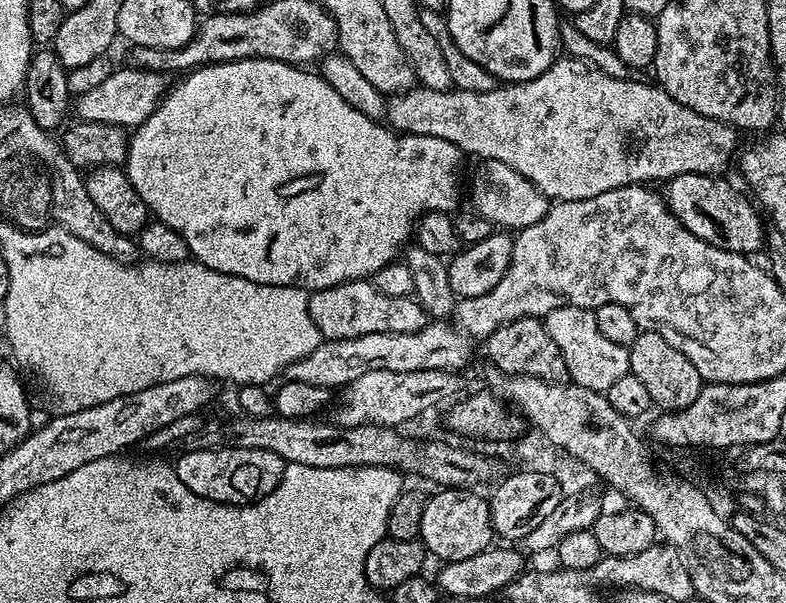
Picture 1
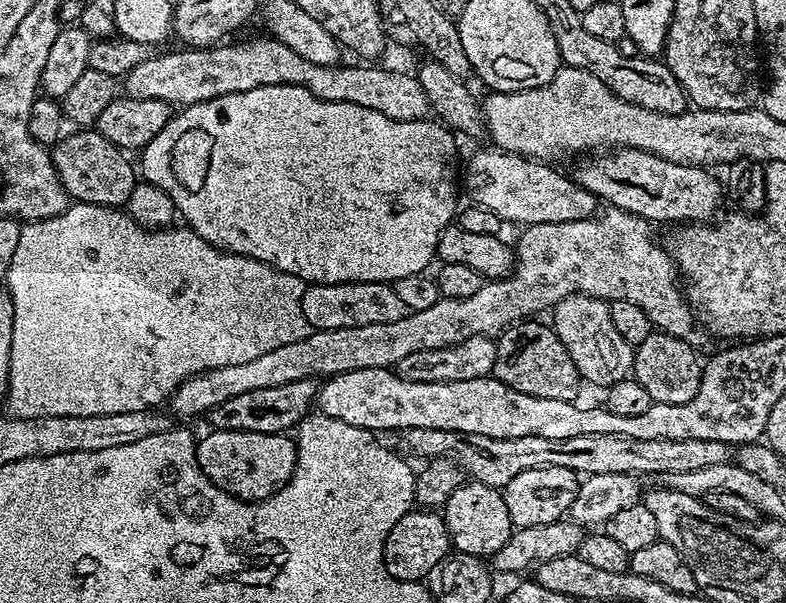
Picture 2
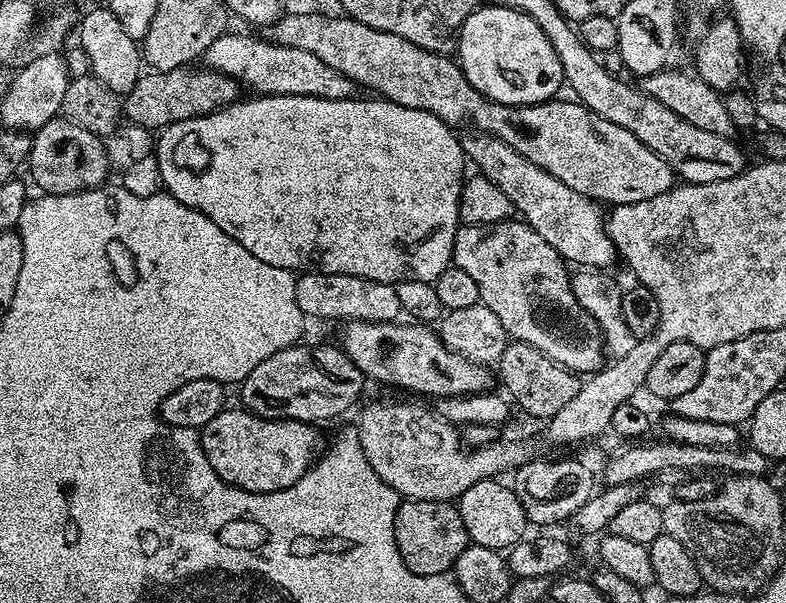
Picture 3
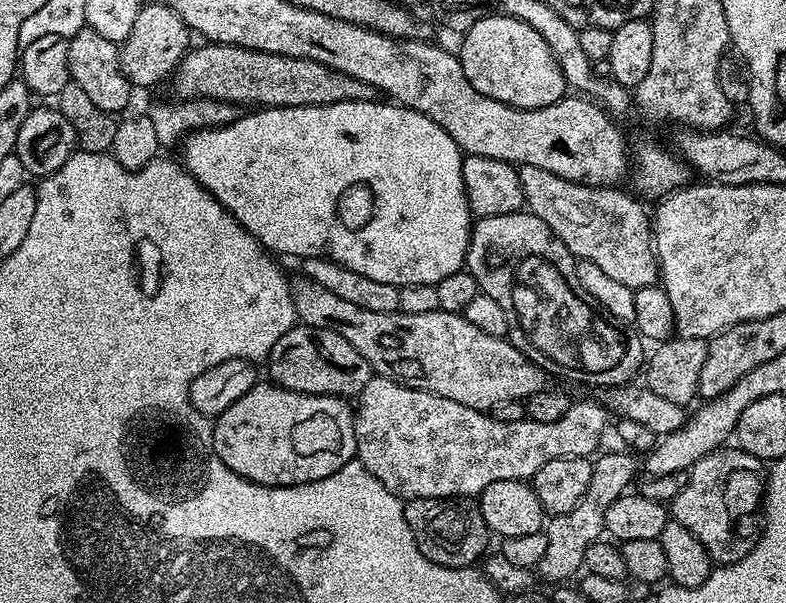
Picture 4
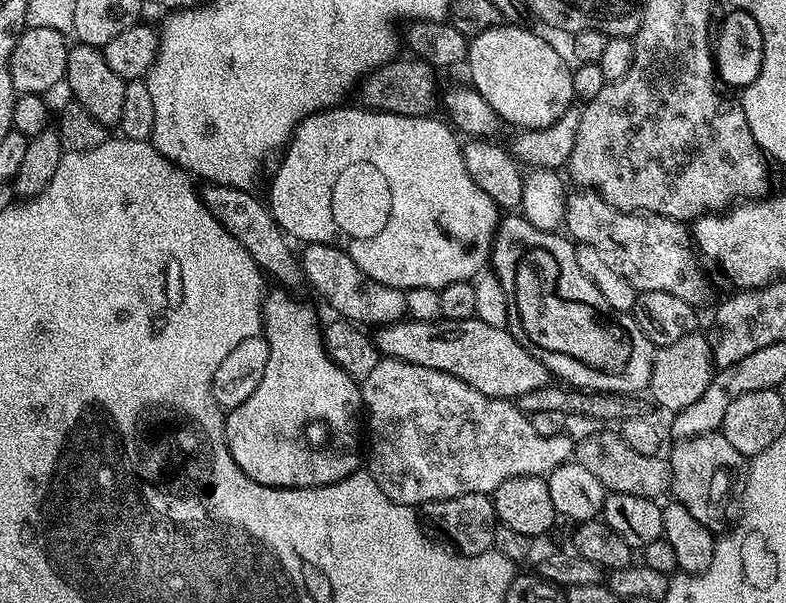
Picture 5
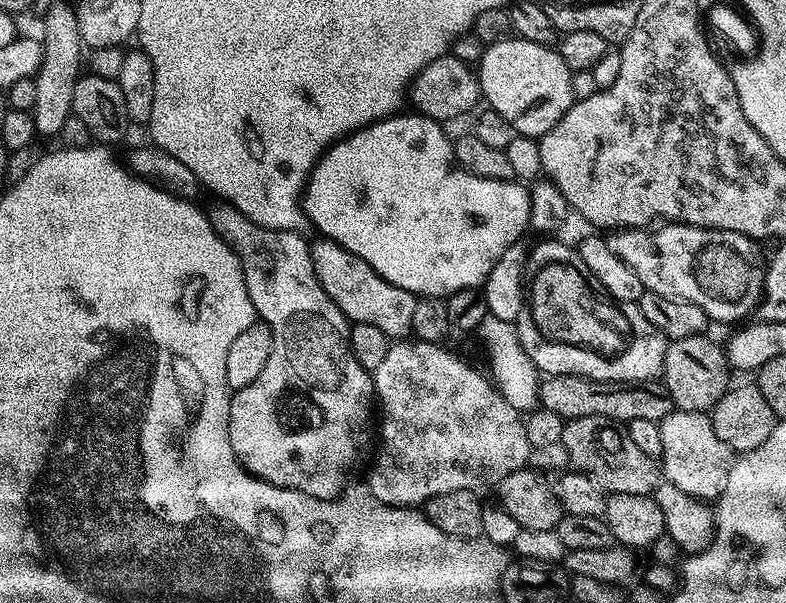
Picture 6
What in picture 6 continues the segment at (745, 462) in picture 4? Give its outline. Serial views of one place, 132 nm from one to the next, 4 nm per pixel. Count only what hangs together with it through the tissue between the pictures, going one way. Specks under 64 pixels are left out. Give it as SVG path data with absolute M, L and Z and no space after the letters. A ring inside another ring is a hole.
M673 410L670 414L666 414L664 420L659 421L659 426L662 430L662 454L659 459L662 461L663 479L669 484L678 486L678 490L686 490L686 494L699 500L705 502L719 501L727 490L727 483L731 480L734 453L730 446L726 446L726 442L722 442L722 438L718 438L718 434L714 434L711 415L707 412Z

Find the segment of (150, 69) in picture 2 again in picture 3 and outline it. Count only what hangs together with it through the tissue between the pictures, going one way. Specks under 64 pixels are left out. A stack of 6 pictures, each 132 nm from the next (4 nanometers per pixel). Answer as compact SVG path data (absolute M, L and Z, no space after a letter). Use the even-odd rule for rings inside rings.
M235 30L219 36L205 50L202 60L207 67L234 78L236 83L245 89L253 88L253 93L256 94L266 96L313 96L323 100L351 100L358 92L358 86L353 80L346 78L346 74L338 74L338 70L334 70L334 66L326 66L326 62L322 62L320 58L314 58L314 54L309 54L306 50L298 50L294 46L275 44L270 38L259 40L256 36L239 36Z

